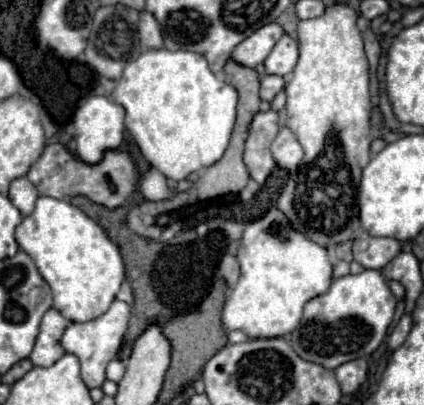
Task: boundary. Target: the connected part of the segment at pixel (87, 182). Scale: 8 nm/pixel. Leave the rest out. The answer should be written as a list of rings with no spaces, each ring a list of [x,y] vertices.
[[[48,144],[44,148],[44,154],[32,164],[26,176],[42,196],[68,198],[68,196],[82,194],[88,196],[92,202],[104,204],[106,208],[118,208],[136,186],[136,168],[126,152],[110,150],[102,158],[102,162],[90,166],[80,158],[72,156],[62,144]]]

